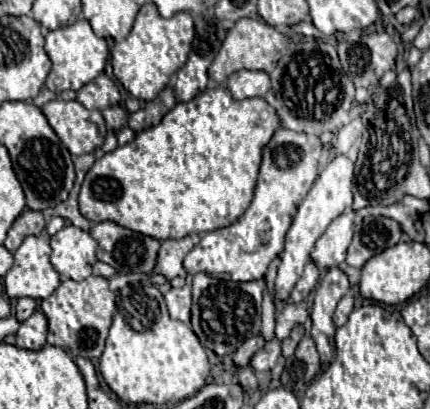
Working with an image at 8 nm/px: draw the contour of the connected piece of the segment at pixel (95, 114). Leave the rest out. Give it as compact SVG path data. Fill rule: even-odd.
M63 99L45 103L41 111L71 155L93 153L103 145L105 121L99 111L89 111L79 101Z

